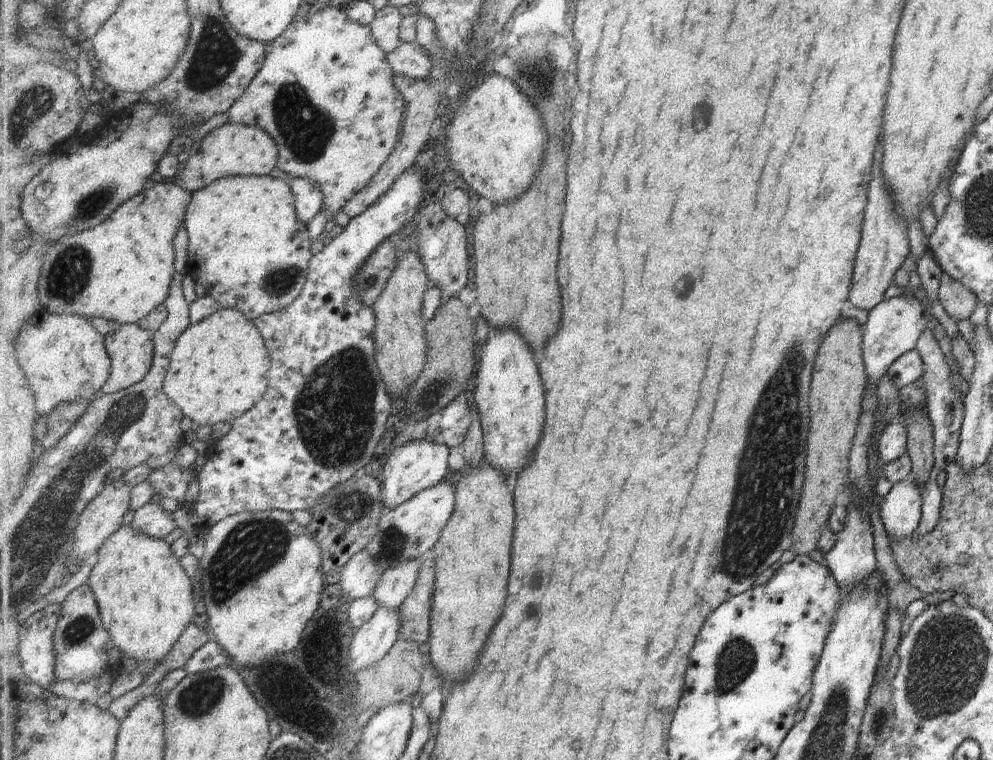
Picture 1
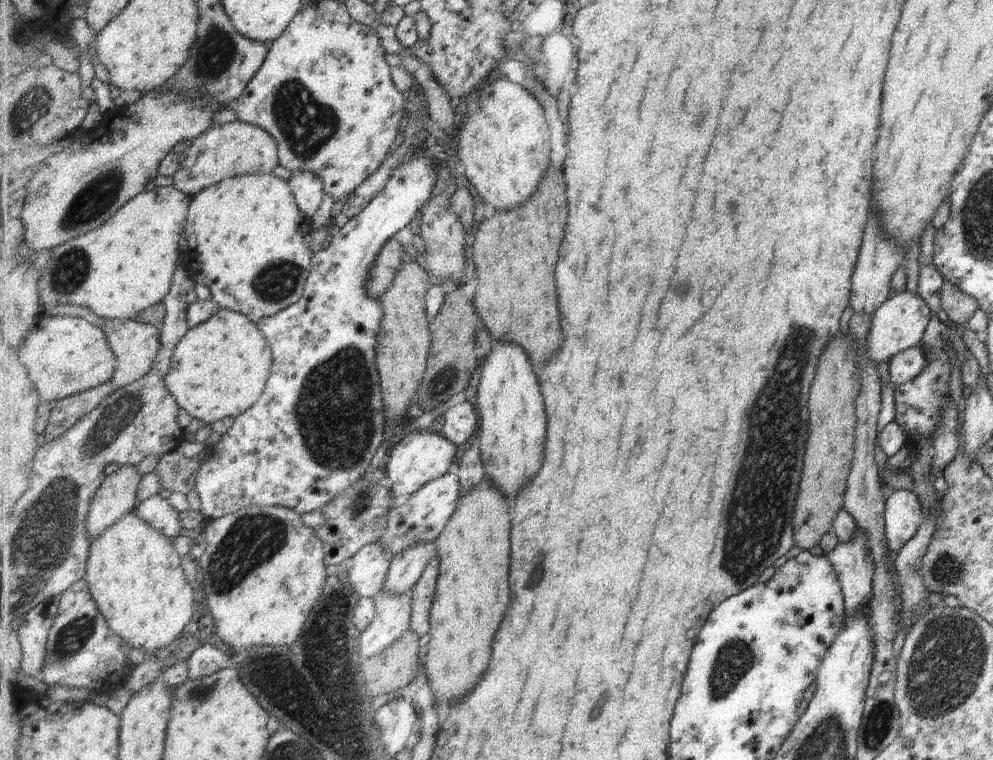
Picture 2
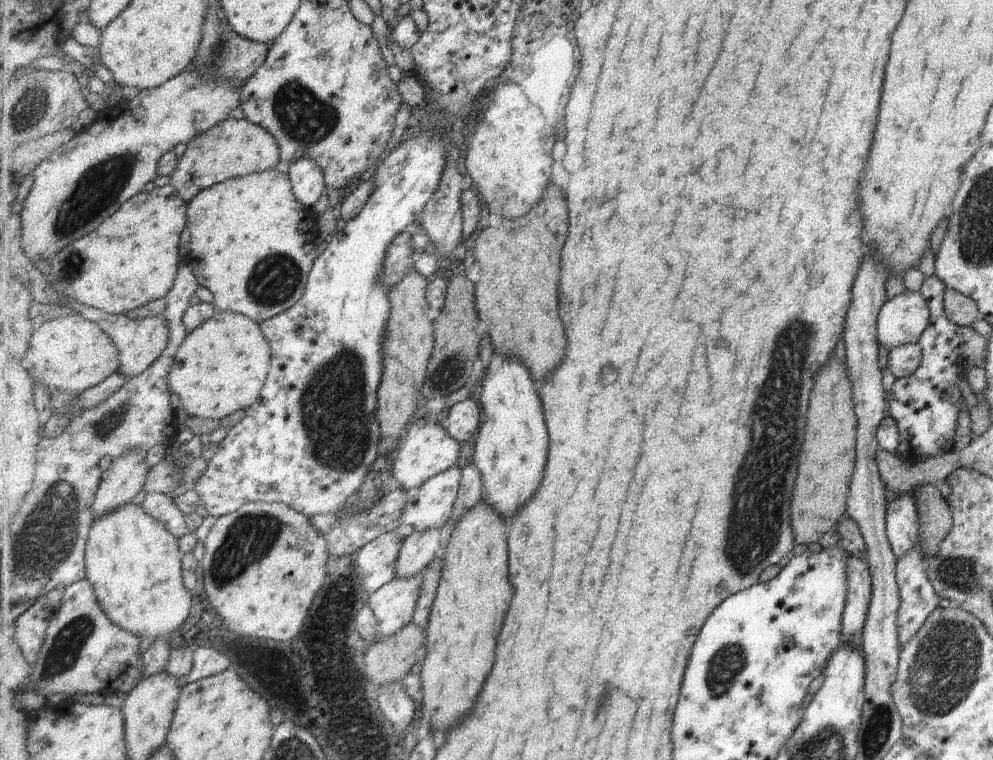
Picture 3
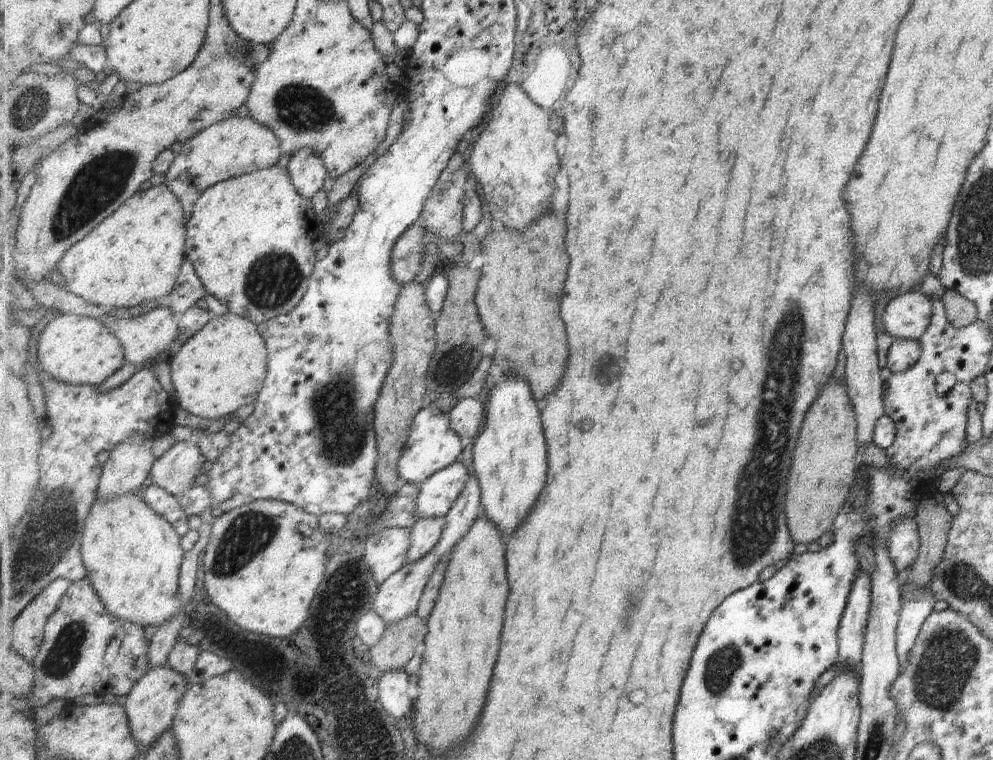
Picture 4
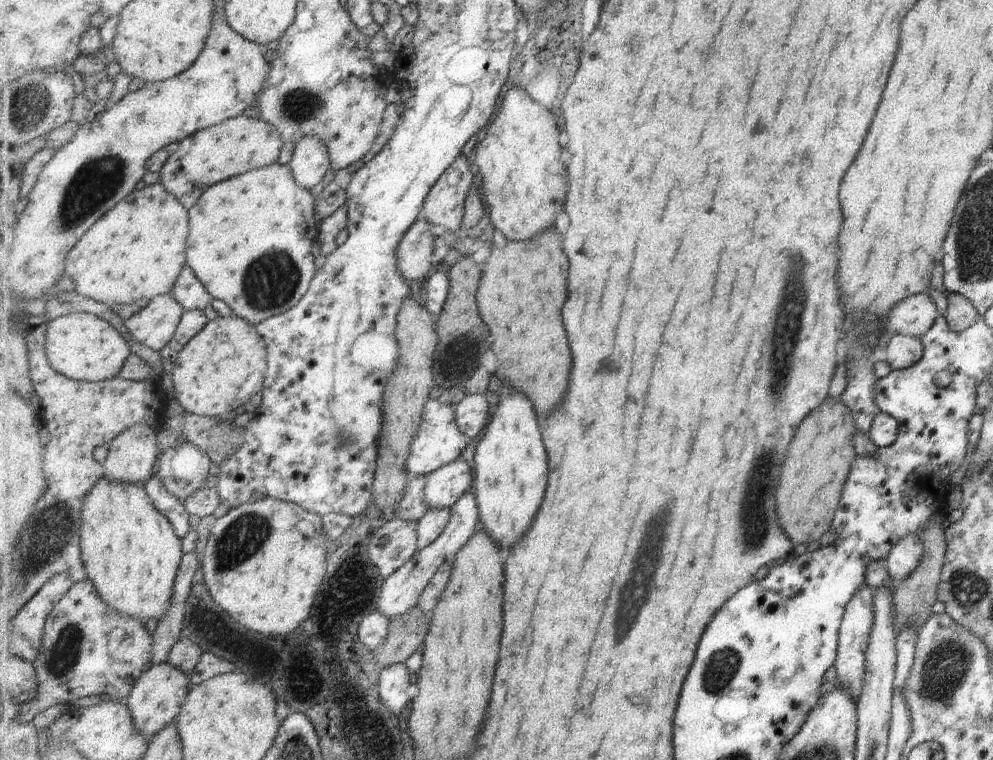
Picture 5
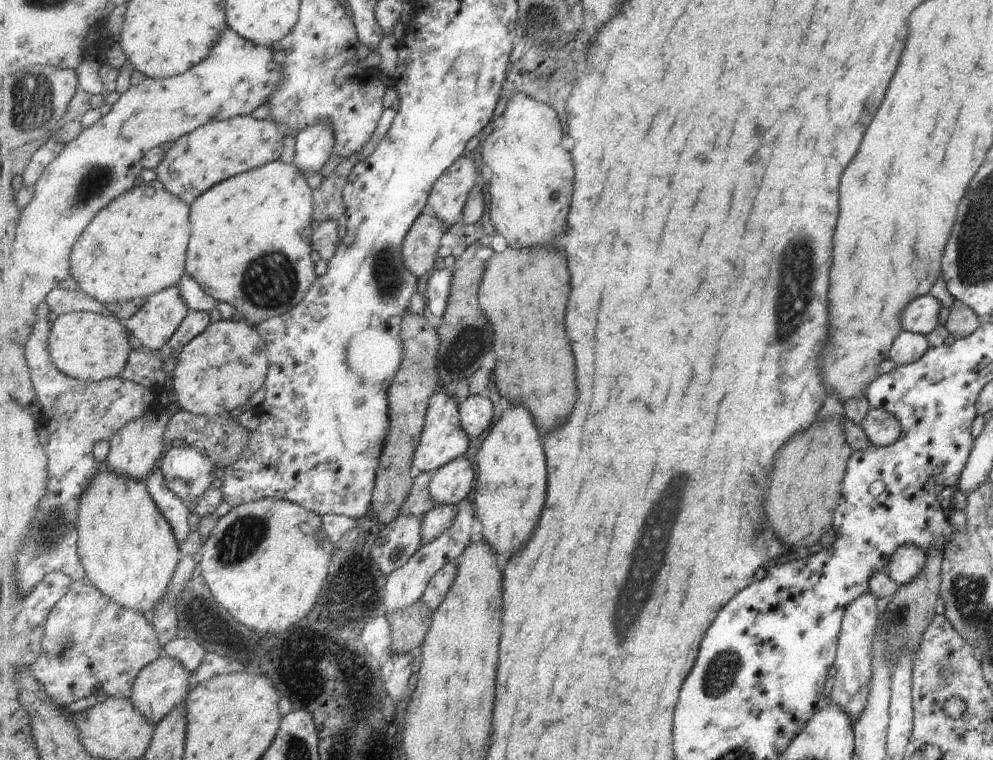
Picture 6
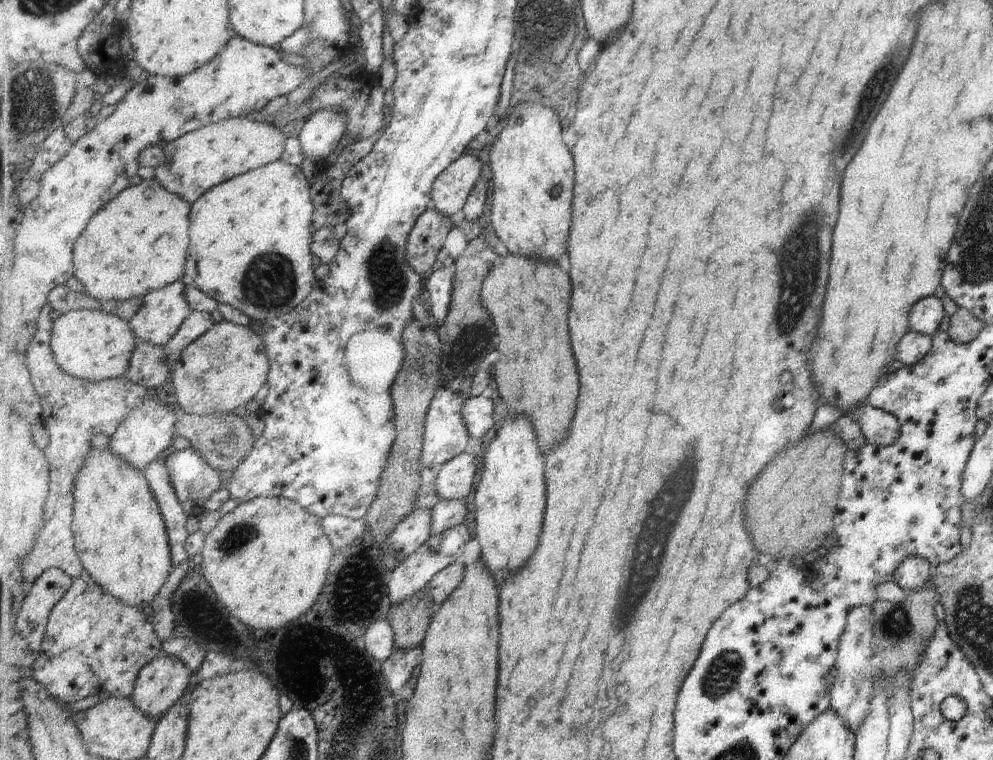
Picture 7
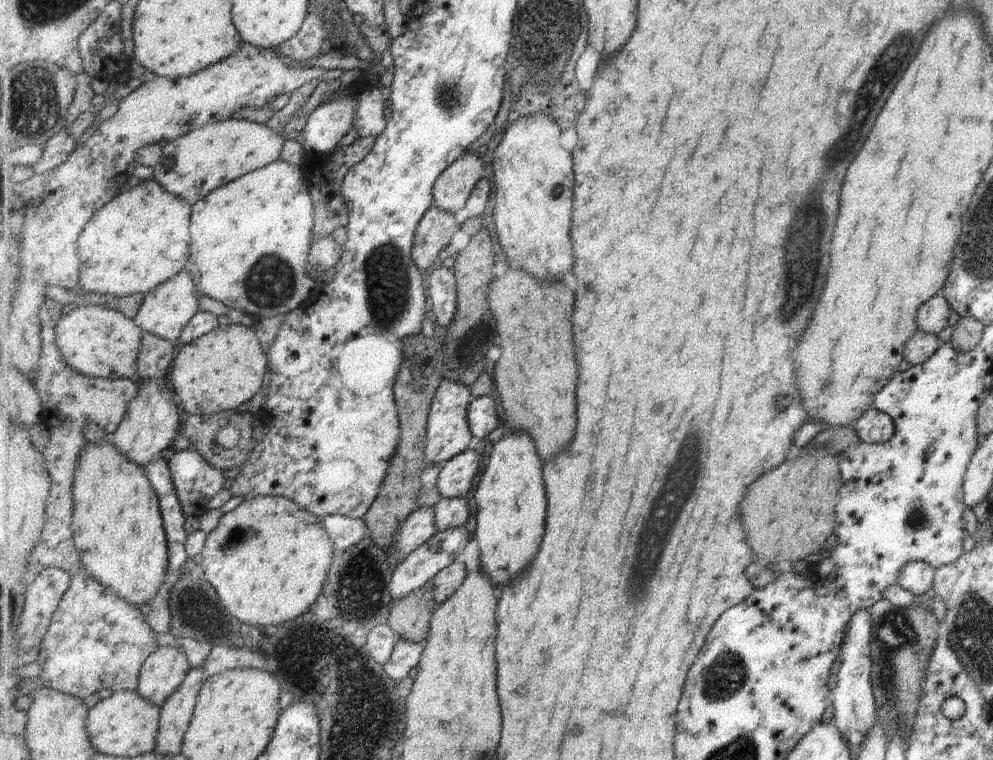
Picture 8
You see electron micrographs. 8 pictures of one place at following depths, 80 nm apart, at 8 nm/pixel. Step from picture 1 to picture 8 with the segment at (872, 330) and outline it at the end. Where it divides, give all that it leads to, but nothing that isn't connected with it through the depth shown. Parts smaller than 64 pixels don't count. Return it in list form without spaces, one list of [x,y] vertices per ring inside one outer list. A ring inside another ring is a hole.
[[[941,294],[928,298],[917,307],[915,322],[917,330],[936,335],[947,326],[949,306]]]

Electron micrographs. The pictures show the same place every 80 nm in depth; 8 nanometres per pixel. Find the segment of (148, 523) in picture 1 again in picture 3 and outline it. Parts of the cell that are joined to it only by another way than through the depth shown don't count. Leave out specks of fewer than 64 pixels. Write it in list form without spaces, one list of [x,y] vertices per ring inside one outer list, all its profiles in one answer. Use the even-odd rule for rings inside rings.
[[[152,492],[144,494],[140,500],[143,508],[158,521],[161,521],[177,538],[190,532],[185,516],[165,493]]]

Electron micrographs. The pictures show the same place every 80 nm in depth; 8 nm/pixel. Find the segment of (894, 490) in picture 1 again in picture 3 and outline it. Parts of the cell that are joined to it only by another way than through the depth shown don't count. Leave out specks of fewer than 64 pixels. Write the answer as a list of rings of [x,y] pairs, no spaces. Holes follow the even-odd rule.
[[[911,493],[899,494],[884,511],[884,533],[895,560],[899,560],[918,542],[918,518]]]

